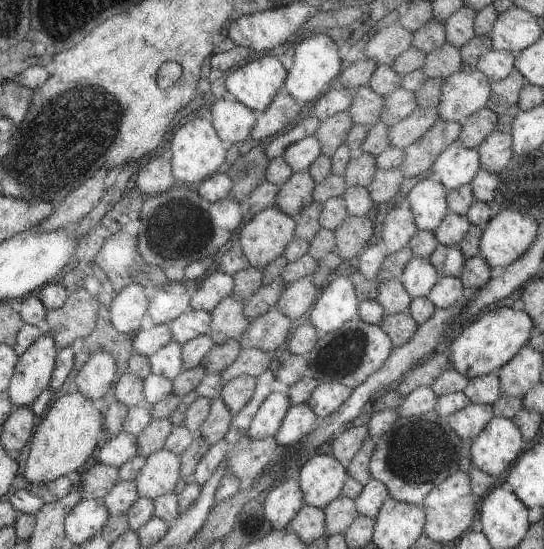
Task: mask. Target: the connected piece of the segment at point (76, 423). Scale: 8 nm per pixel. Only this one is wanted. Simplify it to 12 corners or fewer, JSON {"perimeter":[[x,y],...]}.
{"perimeter":[[77,391],[37,419],[26,482],[72,477],[97,450],[100,411]]}

